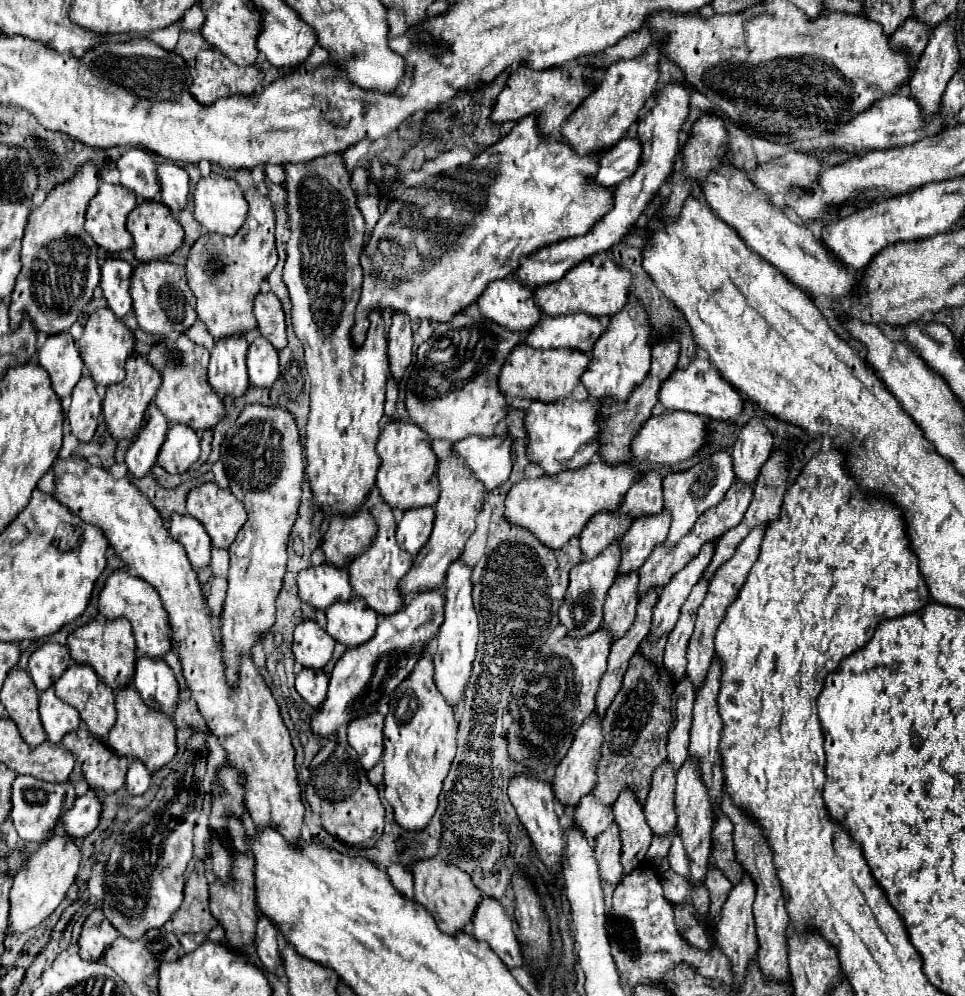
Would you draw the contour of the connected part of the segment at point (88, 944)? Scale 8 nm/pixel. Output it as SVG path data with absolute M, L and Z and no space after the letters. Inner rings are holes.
M96 909L88 915L88 919L82 925L80 933L80 955L86 961L98 961L104 955L104 949L112 945L112 941L118 937L118 929L104 917L102 909Z

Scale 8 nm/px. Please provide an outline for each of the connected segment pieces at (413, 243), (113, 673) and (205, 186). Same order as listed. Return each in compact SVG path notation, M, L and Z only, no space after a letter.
M528 115L516 123L506 137L486 147L472 163L440 173L418 187L410 187L386 209L364 247L364 285L356 309L352 339L356 345L364 343L368 331L366 311L372 307L382 311L386 307L392 311L404 311L412 323L420 323L422 319L450 321L454 313L472 305L490 281L508 277L518 267L522 255L588 233L588 229L592 229L592 225L612 209L614 189L604 187L616 187L622 179L636 173L640 167L640 153L640 139L624 137L612 149L604 151L602 157L600 153L580 157L578 153L572 153L572 147L564 145L564 141L544 137L536 127L536 115Z
M90 621L86 627L82 627L78 633L68 637L70 657L78 663L94 667L98 677L112 687L114 691L126 687L132 681L134 675L134 661L136 661L136 643L132 637L132 629L128 621Z
M220 173L202 177L194 193L194 217L210 233L234 235L246 221L248 203L234 179Z

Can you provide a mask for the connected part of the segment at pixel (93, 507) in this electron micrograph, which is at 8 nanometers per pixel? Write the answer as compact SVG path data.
M74 457L56 461L54 469L54 497L86 523L100 527L126 567L160 593L164 609L170 617L172 651L180 659L186 685L206 725L226 751L228 765L242 775L246 795L244 803L256 829L260 831L270 825L290 843L296 843L304 821L304 803L300 797L290 733L252 655L240 657L238 683L230 685L226 681L222 645L218 639L220 625L214 623L208 601L202 593L202 585L184 553L184 547L168 533L168 527L160 521L160 513L156 513L148 497L144 497L128 477L114 479L106 469Z

